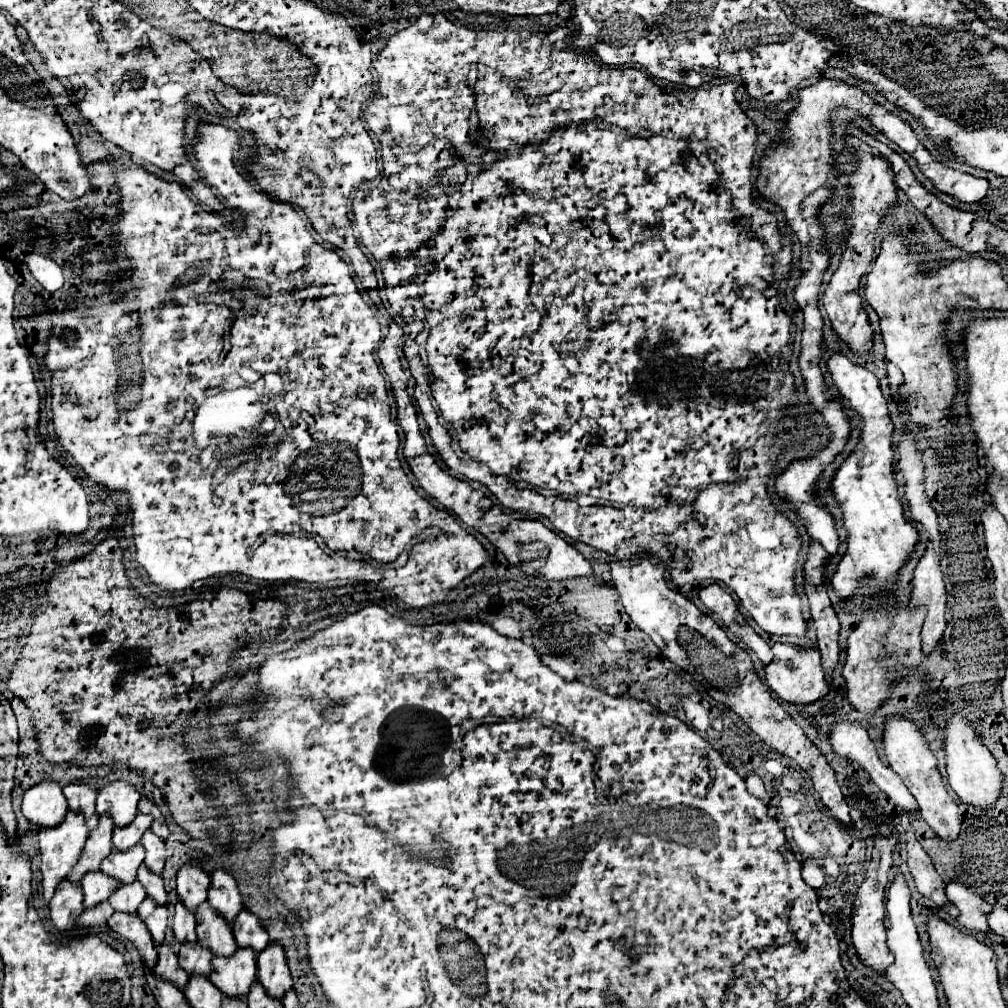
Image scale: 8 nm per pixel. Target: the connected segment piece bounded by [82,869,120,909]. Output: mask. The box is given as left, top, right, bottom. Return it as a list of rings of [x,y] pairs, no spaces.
[[[92,871],[88,873],[88,877],[84,877],[82,881],[82,889],[84,889],[84,905],[90,909],[94,905],[98,905],[100,901],[106,901],[118,887],[120,883],[114,877],[104,877],[104,873]]]

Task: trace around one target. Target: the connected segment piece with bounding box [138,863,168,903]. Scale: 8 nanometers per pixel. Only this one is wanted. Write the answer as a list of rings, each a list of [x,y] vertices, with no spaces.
[[[144,863],[142,867],[138,869],[138,881],[146,887],[146,893],[154,899],[154,901],[160,901],[160,903],[166,903],[168,895],[166,895],[166,889],[164,889],[164,883],[162,883],[162,877],[152,873]]]

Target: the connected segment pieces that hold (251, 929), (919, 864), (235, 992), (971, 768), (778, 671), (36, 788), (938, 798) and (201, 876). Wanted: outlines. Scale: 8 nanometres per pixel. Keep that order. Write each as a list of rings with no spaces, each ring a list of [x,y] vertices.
[[[248,909],[240,911],[240,915],[232,921],[232,929],[238,947],[252,947],[254,951],[262,951],[270,943],[270,937],[262,927],[260,917],[250,913]]]
[[[900,815],[900,827],[904,829],[904,835],[906,835],[906,849],[908,849],[908,869],[914,877],[914,883],[916,883],[916,889],[932,899],[938,907],[948,907],[950,901],[944,893],[946,889],[946,883],[942,881],[942,877],[936,873],[930,857],[924,853],[924,849],[920,847],[920,843],[916,841],[916,835],[914,835],[914,829],[910,825],[910,817],[908,815]]]
[[[238,949],[232,957],[214,957],[210,981],[226,997],[246,997],[250,985],[256,981],[256,953],[252,953],[252,949]]]
[[[956,713],[950,717],[946,725],[946,741],[944,741],[944,751],[946,751],[946,771],[948,771],[948,785],[952,791],[958,795],[958,799],[966,805],[972,805],[980,811],[994,809],[1000,795],[1002,795],[1002,785],[1004,785],[1004,773],[998,769],[996,759],[992,753],[984,747],[984,739],[976,735],[976,727],[970,725],[962,713]]]
[[[774,643],[772,653],[774,653],[774,661],[766,667],[766,683],[770,685],[770,689],[780,699],[784,699],[788,703],[808,705],[808,703],[814,703],[814,701],[818,701],[818,699],[828,695],[828,685],[824,681],[824,669],[822,669],[820,653],[816,649],[798,651],[792,645]]]
[[[54,779],[32,785],[22,799],[22,813],[26,819],[40,827],[56,827],[64,821],[68,801],[62,793],[62,785]]]
[[[900,715],[888,717],[886,735],[884,735],[884,751],[890,761],[890,767],[900,775],[904,785],[916,797],[920,805],[920,817],[932,827],[932,831],[940,839],[954,841],[960,833],[960,809],[942,783],[942,777],[936,769],[936,757],[930,753],[922,729],[918,729],[912,721],[902,719]]]
[[[182,865],[182,869],[176,875],[178,883],[178,895],[184,901],[188,909],[196,909],[200,903],[206,901],[208,887],[210,887],[210,875],[200,865]]]

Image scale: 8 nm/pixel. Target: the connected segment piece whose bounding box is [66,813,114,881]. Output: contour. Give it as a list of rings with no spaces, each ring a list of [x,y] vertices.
[[[104,813],[104,817],[100,817],[98,825],[90,831],[86,845],[82,849],[80,861],[72,867],[72,873],[68,873],[68,881],[82,881],[82,877],[90,871],[90,869],[98,869],[102,859],[112,851],[112,817],[108,817],[108,813]]]

